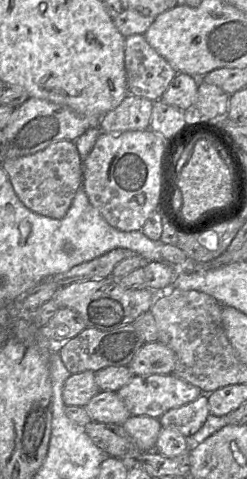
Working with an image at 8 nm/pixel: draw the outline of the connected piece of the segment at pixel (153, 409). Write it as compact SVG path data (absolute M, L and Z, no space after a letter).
M174 374L136 375L117 391L132 415L160 418L172 408L186 405L204 394Z

